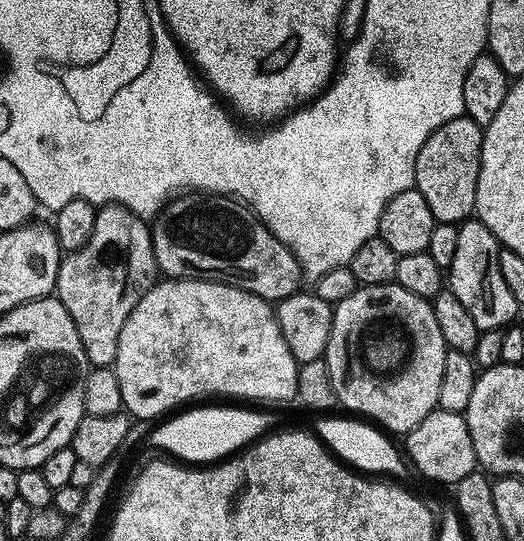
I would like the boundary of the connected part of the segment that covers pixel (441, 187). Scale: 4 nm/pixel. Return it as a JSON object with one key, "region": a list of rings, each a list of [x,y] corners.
{"region":[[[461,116],[442,124],[422,144],[416,161],[415,185],[426,195],[439,221],[460,224],[473,217],[476,209],[478,176],[484,131],[473,118]]]}

